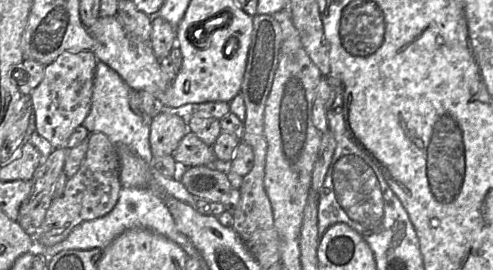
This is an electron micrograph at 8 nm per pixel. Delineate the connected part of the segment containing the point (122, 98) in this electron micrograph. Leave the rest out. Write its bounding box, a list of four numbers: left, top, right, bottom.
[82,61,153,165]

